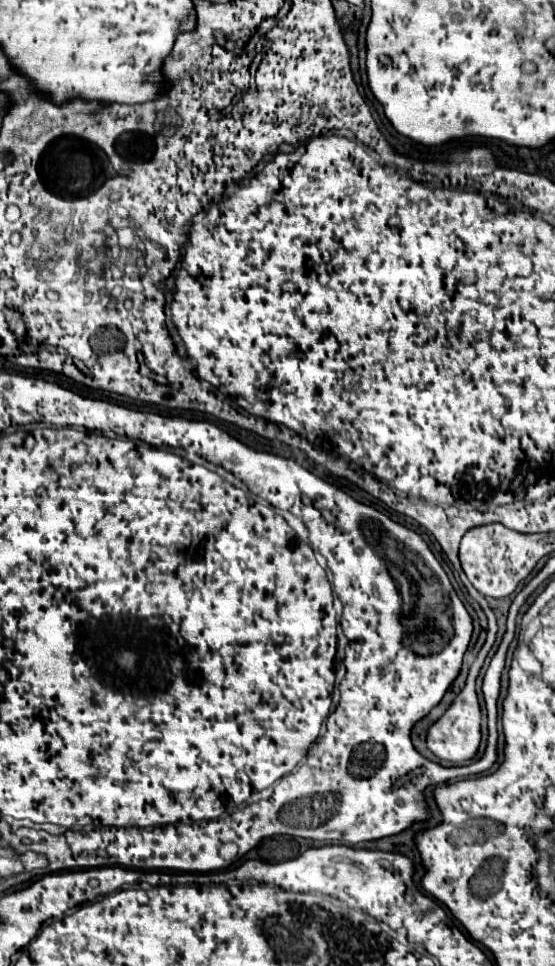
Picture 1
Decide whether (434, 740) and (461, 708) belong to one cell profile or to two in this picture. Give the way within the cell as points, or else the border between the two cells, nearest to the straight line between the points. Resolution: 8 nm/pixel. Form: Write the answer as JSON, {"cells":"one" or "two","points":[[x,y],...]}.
{"cells":"one","points":[[443,721]]}

